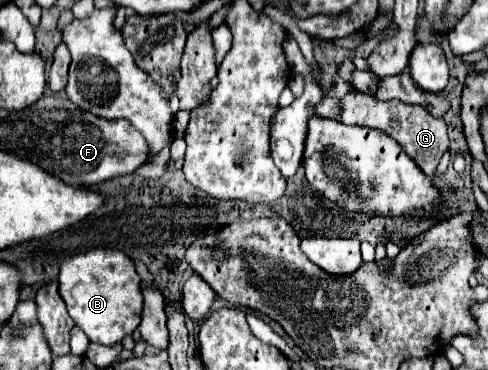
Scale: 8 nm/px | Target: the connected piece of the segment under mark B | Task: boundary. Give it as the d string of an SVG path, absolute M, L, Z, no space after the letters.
M94 248L84 254L66 258L60 266L58 284L70 318L92 342L112 346L116 342L122 342L122 338L126 334L132 334L140 324L140 276L134 268L134 262L120 250Z

